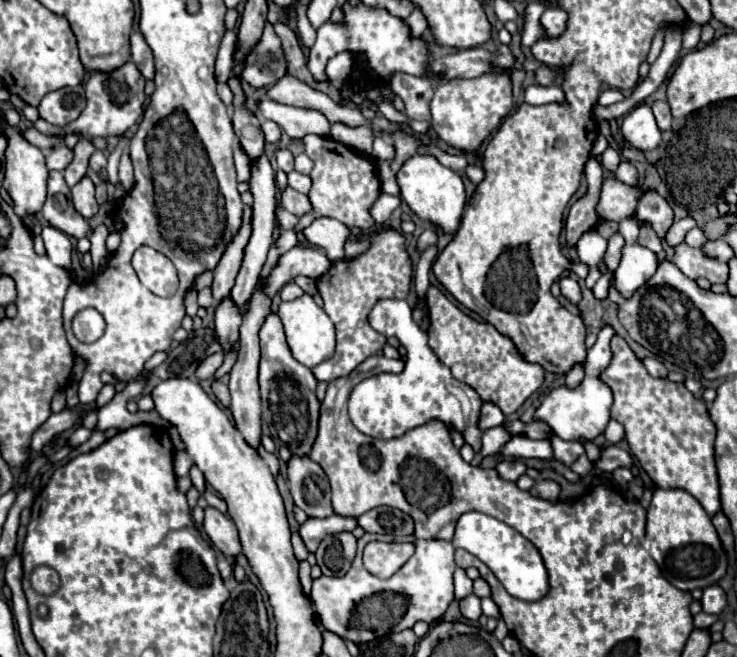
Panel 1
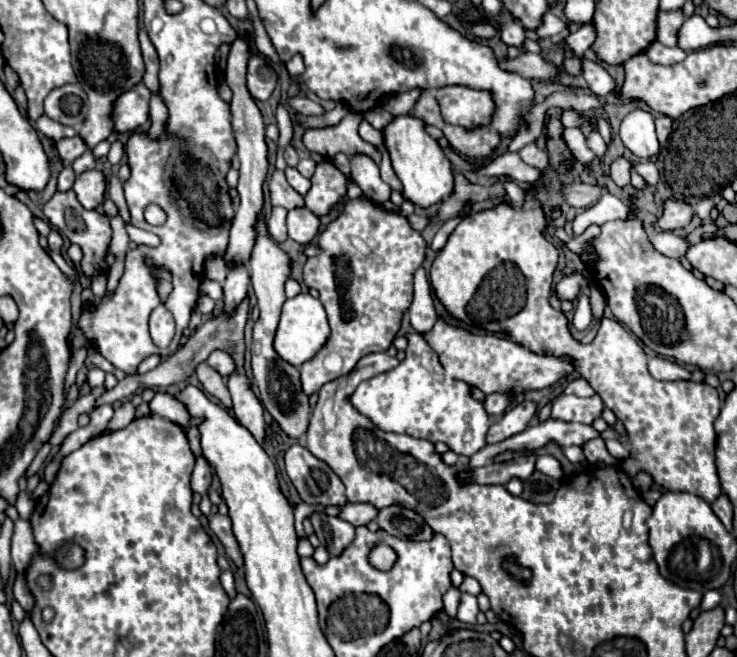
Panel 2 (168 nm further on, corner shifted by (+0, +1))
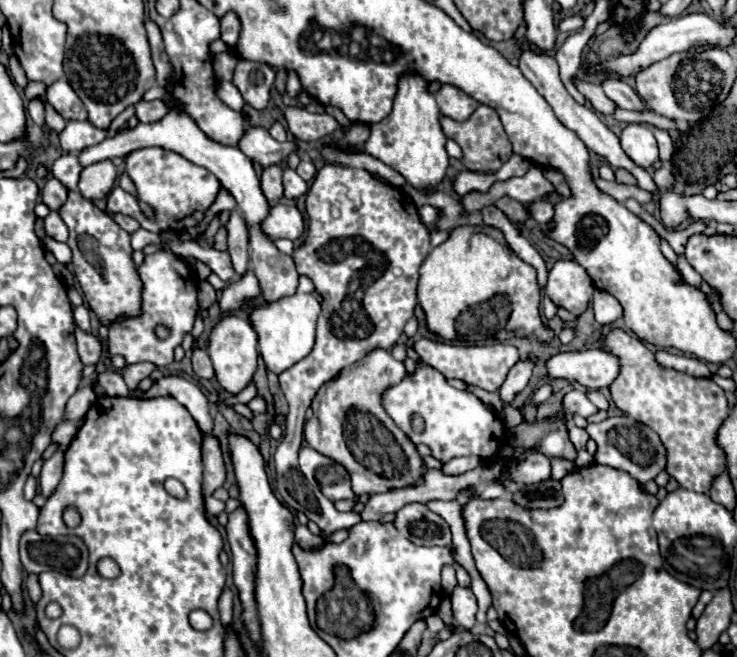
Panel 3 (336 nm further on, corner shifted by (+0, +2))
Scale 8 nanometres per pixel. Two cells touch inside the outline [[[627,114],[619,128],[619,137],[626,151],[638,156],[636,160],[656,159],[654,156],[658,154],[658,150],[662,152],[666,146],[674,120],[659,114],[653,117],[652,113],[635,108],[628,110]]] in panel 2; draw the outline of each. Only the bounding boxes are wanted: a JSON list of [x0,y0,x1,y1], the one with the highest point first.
[[619,108,663,160],[655,115,673,146]]

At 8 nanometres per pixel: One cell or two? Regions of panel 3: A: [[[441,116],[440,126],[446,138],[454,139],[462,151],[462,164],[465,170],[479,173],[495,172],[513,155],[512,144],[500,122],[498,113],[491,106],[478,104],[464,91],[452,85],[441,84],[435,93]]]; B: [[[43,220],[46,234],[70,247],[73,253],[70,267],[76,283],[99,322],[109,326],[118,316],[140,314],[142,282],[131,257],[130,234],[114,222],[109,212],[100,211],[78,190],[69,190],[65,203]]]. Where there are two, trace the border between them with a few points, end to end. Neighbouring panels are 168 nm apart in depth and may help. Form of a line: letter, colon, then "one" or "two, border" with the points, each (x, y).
A: two, border (479, 104), (466, 120), (461, 121), (449, 116), (441, 116)
B: two, border (57, 211), (68, 231), (65, 241)

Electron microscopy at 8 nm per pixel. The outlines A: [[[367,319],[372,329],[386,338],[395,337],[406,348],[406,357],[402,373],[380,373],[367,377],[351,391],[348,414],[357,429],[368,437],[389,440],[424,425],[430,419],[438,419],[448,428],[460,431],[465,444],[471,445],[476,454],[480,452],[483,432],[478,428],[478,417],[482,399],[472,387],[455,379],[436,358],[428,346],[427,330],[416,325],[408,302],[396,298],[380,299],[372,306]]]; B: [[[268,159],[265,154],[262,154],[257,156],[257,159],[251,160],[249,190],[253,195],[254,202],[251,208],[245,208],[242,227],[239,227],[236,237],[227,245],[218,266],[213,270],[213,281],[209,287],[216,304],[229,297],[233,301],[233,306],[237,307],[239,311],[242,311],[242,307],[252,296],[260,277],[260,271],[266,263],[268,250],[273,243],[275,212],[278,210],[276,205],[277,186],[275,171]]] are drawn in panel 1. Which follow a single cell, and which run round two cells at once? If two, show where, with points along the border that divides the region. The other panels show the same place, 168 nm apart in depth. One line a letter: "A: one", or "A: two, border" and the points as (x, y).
A: one
B: two, border (251, 208), (248, 239), (243, 246), (243, 256), (235, 279), (228, 291), (229, 296)

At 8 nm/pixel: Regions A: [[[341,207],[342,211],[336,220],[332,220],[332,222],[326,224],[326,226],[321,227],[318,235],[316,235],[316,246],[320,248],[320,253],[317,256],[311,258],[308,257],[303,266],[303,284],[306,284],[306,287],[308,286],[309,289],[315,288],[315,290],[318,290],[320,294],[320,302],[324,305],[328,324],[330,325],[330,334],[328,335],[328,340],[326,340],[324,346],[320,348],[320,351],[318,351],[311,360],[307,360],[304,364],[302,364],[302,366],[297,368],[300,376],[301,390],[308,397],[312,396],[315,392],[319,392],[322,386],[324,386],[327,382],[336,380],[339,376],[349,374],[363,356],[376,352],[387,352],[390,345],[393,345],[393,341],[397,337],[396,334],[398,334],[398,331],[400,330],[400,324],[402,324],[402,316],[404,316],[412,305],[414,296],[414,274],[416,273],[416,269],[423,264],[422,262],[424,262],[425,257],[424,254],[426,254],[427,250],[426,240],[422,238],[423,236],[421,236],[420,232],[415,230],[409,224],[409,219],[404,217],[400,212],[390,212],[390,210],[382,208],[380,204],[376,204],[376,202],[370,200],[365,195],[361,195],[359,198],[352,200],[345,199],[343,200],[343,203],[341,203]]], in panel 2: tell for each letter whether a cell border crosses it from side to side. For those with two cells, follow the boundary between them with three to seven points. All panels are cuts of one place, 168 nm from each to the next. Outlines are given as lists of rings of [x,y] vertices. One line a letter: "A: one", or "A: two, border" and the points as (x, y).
A: one

